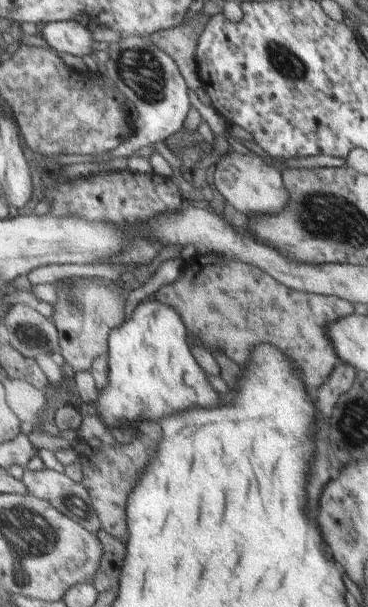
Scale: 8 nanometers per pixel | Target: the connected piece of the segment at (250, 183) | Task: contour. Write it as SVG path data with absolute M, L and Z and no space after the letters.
M234 150L221 155L212 168L214 188L241 218L251 217L253 214L274 214L286 204L288 192L284 183L281 183L281 176L256 154L237 153Z

